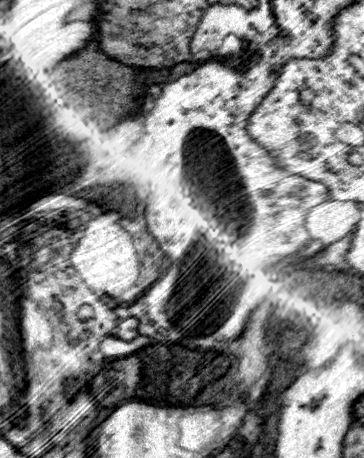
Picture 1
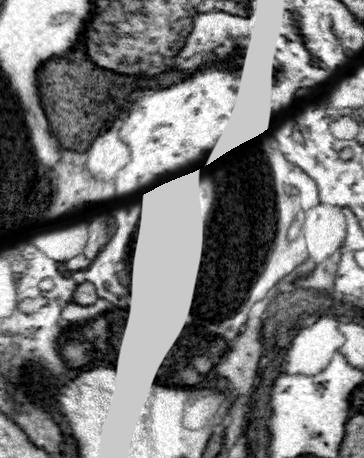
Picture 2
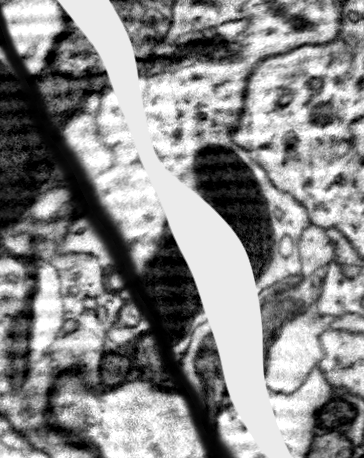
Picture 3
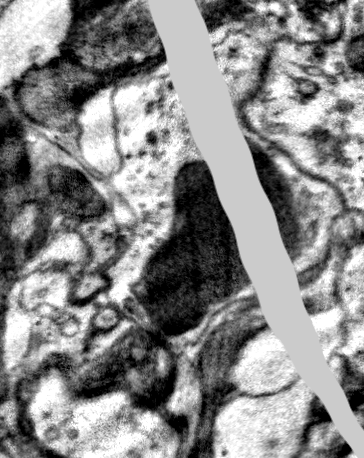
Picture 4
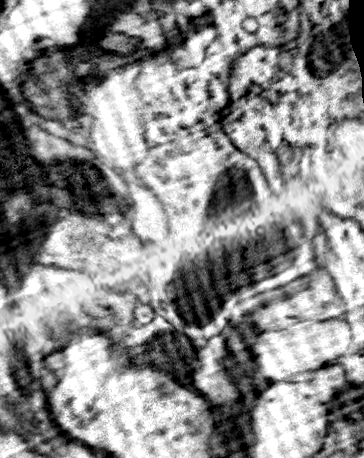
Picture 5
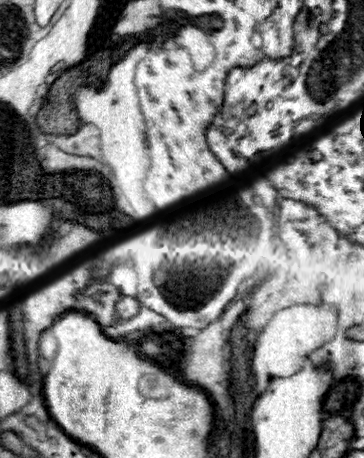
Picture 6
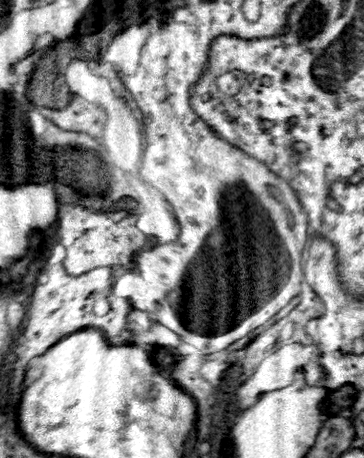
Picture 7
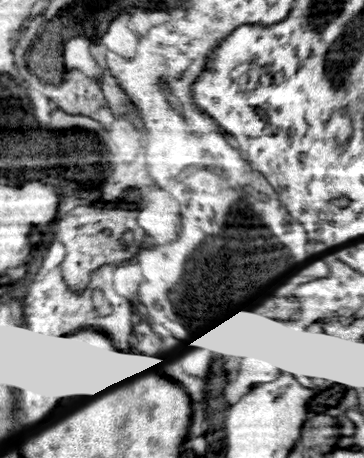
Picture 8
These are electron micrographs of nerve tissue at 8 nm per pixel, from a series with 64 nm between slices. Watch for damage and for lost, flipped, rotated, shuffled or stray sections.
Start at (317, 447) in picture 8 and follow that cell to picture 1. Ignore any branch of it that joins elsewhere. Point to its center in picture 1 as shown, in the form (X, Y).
(363, 448)

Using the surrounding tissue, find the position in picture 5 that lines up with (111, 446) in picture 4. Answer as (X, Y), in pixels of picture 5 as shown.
(136, 426)

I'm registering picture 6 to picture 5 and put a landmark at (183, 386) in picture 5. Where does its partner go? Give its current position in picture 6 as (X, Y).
(178, 383)

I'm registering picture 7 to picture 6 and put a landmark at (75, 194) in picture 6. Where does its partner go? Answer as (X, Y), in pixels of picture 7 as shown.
(73, 176)

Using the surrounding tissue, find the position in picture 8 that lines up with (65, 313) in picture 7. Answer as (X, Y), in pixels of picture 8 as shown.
(67, 309)

